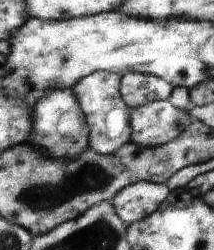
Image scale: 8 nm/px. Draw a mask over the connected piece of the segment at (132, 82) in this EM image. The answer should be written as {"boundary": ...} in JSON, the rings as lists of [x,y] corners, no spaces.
{"boundary":[[[129,72],[122,77],[120,91],[126,106],[134,109],[155,100],[168,100],[173,86],[149,74]]]}

